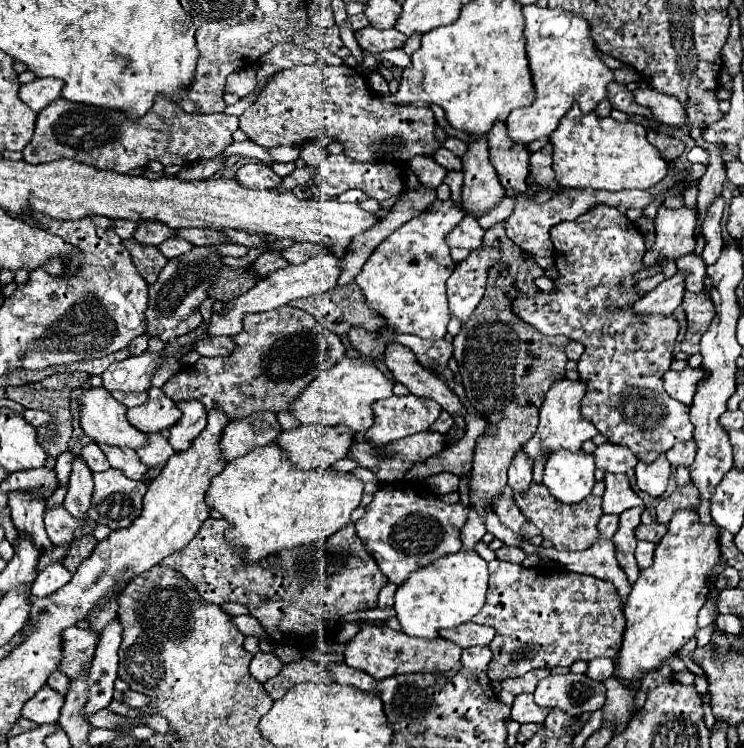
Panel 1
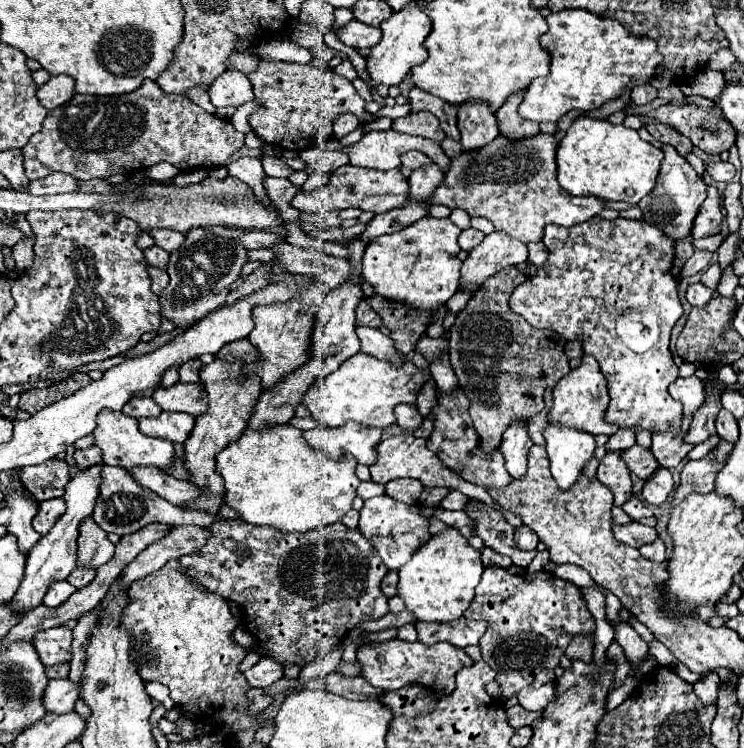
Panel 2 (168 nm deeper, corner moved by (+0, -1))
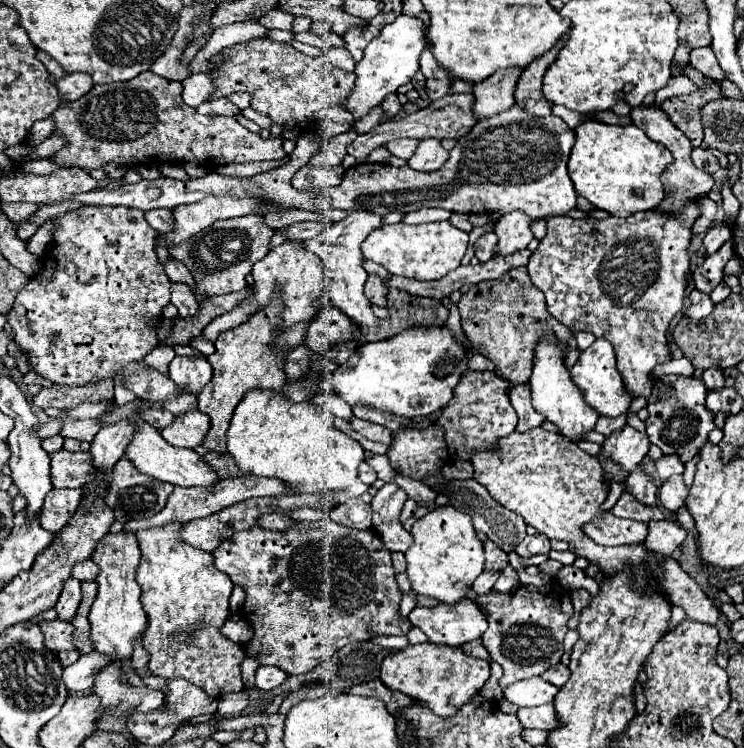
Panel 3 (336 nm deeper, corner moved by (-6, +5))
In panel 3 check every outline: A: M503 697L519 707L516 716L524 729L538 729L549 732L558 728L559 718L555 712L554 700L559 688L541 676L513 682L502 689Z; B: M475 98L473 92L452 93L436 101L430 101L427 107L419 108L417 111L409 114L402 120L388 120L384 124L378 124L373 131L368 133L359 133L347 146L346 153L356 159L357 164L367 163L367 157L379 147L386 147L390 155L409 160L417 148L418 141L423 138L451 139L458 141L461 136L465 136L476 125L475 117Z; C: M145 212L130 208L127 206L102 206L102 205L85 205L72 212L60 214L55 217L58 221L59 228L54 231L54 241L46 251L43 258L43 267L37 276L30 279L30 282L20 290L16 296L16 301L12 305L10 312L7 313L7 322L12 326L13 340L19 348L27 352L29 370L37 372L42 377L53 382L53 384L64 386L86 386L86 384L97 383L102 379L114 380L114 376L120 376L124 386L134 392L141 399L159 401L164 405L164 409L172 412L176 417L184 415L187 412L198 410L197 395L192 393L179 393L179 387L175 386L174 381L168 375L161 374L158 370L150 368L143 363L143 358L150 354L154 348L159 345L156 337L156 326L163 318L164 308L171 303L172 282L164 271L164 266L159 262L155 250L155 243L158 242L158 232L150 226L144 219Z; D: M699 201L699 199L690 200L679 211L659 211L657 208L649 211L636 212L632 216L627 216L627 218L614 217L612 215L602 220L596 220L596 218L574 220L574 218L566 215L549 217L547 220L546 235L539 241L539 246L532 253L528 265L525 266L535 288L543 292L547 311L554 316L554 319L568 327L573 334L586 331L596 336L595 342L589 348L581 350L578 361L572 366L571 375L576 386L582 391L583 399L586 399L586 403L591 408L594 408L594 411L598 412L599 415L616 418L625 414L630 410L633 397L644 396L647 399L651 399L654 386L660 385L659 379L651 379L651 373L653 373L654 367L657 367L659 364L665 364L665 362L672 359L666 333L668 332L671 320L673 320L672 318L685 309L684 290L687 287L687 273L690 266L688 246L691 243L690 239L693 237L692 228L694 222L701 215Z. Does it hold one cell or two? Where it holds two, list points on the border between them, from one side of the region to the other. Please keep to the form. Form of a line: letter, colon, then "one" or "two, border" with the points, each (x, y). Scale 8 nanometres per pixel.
A: two, border (553, 703), (547, 702), (537, 706), (522, 706), (519, 708)
B: two, border (418, 140), (411, 137), (399, 137), (387, 141), (383, 146)
C: one
D: two, border (596, 338), (607, 339), (611, 343), (617, 369), (625, 388), (632, 397)

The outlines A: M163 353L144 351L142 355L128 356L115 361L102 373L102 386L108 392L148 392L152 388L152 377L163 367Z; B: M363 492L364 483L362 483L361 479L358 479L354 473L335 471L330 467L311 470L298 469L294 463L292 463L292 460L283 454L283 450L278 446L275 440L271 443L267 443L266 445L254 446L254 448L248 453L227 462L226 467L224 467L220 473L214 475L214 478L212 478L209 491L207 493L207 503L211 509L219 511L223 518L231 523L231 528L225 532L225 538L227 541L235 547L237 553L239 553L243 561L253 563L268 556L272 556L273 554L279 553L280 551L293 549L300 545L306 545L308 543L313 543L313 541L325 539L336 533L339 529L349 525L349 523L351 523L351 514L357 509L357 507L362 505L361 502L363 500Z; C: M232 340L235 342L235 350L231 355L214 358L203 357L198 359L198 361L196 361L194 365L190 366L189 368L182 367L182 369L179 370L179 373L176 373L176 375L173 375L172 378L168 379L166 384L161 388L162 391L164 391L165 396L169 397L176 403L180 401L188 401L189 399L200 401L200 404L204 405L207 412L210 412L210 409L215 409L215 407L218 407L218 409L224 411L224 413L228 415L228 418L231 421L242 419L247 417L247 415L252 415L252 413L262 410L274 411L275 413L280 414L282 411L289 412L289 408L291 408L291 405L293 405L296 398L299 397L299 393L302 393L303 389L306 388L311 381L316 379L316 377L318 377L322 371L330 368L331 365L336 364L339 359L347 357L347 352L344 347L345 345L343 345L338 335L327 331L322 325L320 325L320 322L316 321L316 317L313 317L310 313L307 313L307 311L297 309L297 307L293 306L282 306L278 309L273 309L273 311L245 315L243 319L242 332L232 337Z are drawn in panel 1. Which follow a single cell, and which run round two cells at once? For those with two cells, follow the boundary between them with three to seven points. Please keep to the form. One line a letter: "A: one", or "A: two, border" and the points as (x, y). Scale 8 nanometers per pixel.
A: one
B: one
C: one

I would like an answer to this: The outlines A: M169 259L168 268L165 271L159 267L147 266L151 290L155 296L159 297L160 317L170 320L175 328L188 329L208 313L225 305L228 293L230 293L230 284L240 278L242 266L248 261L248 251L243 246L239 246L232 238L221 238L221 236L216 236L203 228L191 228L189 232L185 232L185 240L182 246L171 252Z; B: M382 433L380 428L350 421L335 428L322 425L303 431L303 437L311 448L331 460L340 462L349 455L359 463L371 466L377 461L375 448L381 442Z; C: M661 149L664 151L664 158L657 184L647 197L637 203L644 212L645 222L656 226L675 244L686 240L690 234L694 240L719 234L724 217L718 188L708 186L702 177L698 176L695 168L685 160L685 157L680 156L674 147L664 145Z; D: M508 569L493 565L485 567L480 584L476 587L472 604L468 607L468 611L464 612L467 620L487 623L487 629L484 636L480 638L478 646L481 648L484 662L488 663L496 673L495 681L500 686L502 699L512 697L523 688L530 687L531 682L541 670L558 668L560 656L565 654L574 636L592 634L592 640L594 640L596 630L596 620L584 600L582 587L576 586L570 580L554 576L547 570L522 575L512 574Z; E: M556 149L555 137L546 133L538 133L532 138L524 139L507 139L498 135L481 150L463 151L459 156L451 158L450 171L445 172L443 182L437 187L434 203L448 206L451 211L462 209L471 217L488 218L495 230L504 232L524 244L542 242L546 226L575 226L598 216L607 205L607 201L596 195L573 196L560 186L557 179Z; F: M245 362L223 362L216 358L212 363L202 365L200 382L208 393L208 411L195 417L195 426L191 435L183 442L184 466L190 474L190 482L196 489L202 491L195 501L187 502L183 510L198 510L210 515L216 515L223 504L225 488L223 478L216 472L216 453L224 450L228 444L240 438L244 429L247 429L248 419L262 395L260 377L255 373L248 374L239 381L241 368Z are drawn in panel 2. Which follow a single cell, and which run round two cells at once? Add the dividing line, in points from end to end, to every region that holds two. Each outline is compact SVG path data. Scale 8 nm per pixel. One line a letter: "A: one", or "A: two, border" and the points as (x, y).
A: two, border (166, 271), (168, 277), (167, 284), (160, 292), (159, 297)
B: one
C: two, border (709, 186), (706, 189), (706, 196), (693, 220), (691, 233)
D: one
E: one
F: one

